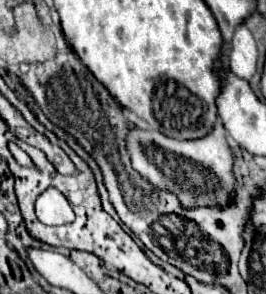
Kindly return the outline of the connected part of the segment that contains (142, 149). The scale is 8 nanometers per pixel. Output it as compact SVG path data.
M135 126L127 132L125 142L133 170L157 190L175 194L181 208L225 208L233 204L237 180L233 174L233 152L223 128L215 128L213 134L199 140L175 140L165 138L157 130Z

